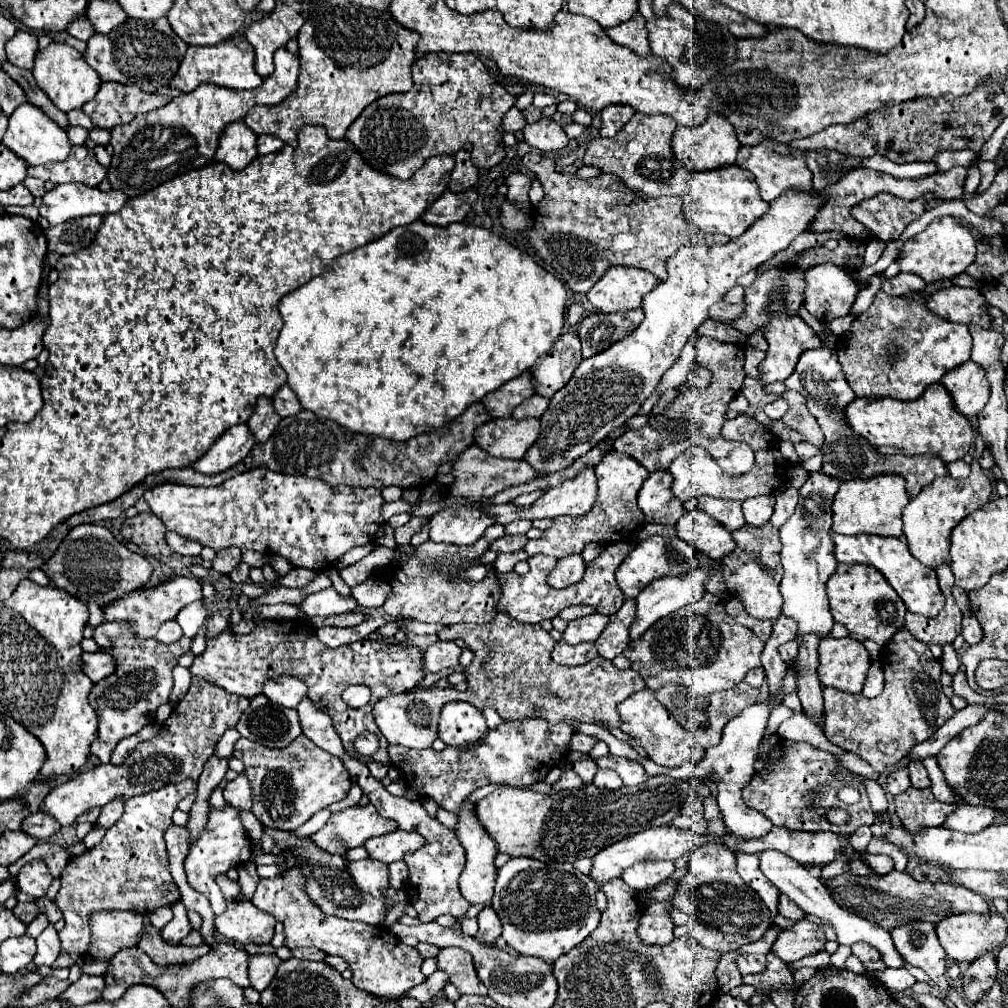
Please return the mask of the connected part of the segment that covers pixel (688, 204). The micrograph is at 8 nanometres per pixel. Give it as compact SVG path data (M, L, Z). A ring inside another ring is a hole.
M737 164L735 166L721 166L717 170L707 170L707 172L695 172L693 178L689 180L689 190L687 194L683 194L683 210L685 214L691 218L691 222L701 228L703 232L709 232L709 234L727 234L731 238L737 238L741 236L757 218L761 218L767 210L769 210L769 204L763 202L759 198L759 190L755 186L755 180L747 174L745 176L733 176L731 174L731 168L739 168Z

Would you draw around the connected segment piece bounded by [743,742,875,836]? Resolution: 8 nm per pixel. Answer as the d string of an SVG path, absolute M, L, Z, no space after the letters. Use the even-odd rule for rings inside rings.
M805 742L791 744L791 748L773 748L769 754L769 760L761 772L753 776L753 780L747 784L743 790L743 802L765 814L773 826L787 828L787 830L807 830L807 832L819 832L819 830L829 830L835 834L851 836L859 826L871 826L875 822L875 814L871 810L871 804L865 794L865 786L861 784L859 778L855 778L849 786L857 788L861 794L861 800L857 804L843 804L837 798L837 792L847 786L843 782L837 782L833 776L833 770L837 770L835 756L829 752L823 752L819 748L813 748ZM843 806L851 814L851 822L843 826L833 826L825 820L825 812L829 808L839 808Z

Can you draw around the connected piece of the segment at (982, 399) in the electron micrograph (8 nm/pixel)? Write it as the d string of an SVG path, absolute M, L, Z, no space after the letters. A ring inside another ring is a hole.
M971 360L947 372L941 378L941 384L953 398L955 410L967 418L977 416L989 400L989 382L985 372Z

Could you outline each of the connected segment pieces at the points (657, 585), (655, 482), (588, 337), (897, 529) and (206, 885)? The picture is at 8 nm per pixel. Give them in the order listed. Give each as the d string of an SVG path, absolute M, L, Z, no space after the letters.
M695 568L683 576L669 576L669 578L659 578L655 582L651 582L645 590L641 590L641 594L637 596L637 614L635 614L635 620L629 628L629 636L631 640L637 640L645 634L645 630L655 624L659 618L663 616L669 616L671 612L687 606L687 604L693 604L697 600L701 600L701 596L705 594L705 582L707 582L707 572L703 572L703 568Z
M655 470L643 482L639 490L639 508L647 522L653 524L675 524L683 510L683 502L671 492L673 478L667 470Z
M643 310L631 312L615 312L615 314L601 314L595 312L581 320L579 324L579 340L583 344L583 358L591 358L611 344L633 332L643 320Z
M893 474L877 476L871 480L847 480L841 484L833 502L833 532L837 534L877 534L877 536L903 536L901 512L907 506L905 480Z
M225 806L223 810L211 808L205 832L191 846L189 856L185 858L185 872L187 872L187 880L189 880L191 888L209 898L215 914L223 914L223 910L225 910L225 898L215 882L215 876L225 874L231 868L237 868L241 862L247 862L249 856L251 856L251 842L241 826L239 812L233 806Z

